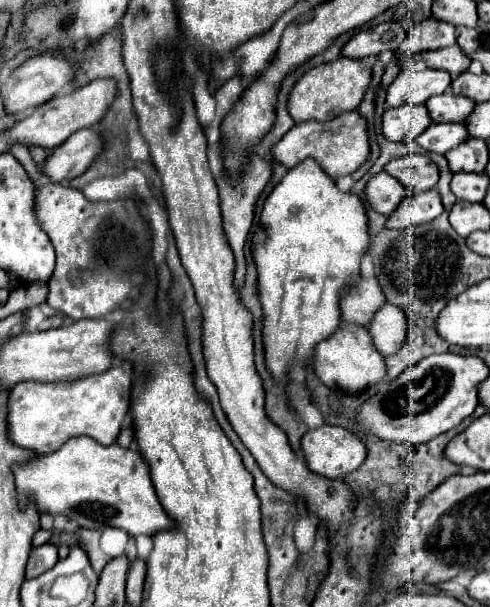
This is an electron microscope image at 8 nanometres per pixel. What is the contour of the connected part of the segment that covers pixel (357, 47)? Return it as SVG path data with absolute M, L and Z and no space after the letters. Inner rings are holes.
M384 22L354 34L354 38L342 48L342 54L356 60L378 56L380 52L386 52L386 50L398 50L404 38L406 38L406 32L398 22Z

